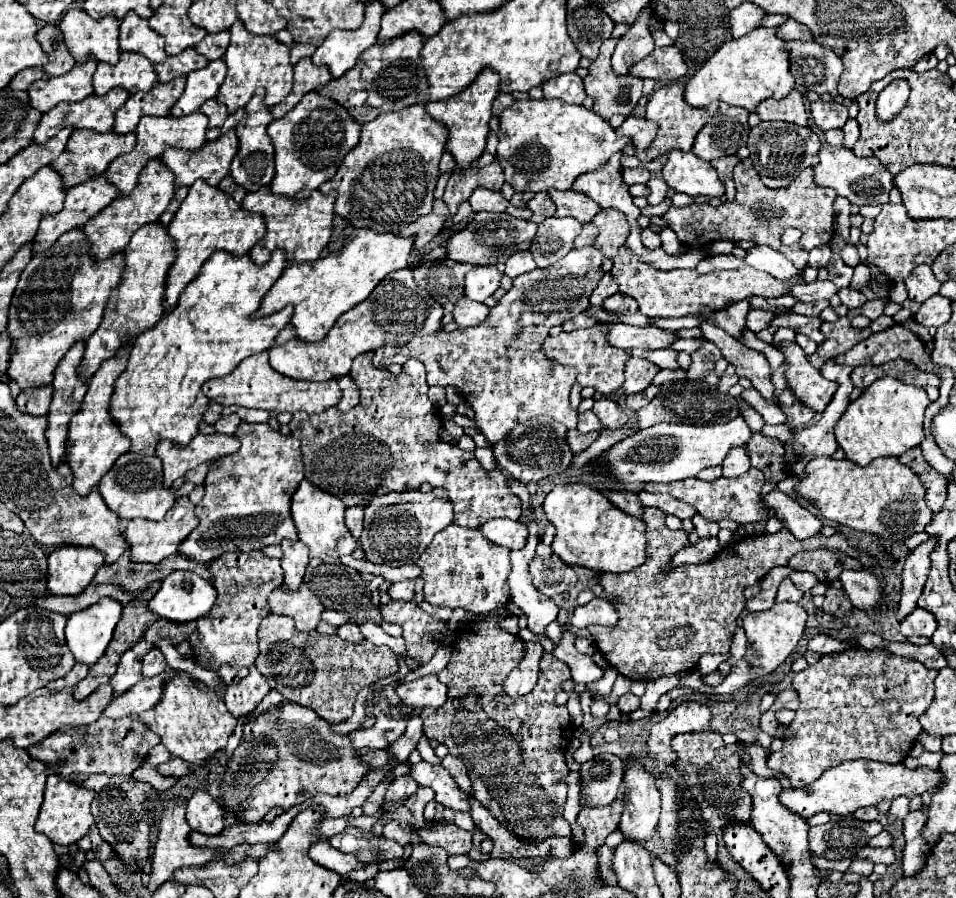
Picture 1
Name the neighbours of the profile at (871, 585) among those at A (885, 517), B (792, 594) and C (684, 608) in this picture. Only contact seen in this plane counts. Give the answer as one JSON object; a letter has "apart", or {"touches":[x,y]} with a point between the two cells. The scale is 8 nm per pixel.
{"A":"apart","B":"apart","C":{"touches":[870,570]}}

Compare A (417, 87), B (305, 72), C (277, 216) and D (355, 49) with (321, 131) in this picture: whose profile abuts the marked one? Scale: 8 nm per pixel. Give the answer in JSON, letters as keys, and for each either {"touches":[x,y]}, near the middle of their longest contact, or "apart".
{"A":{"touches":[339,104]},"B":{"touches":[295,105]},"C":{"touches":[291,196]},"D":"apart"}

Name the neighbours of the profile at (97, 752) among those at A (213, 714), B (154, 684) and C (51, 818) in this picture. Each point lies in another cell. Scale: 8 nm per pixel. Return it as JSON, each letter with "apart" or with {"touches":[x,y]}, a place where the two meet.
{"A":{"touches":[150,728]},"B":{"touches":[121,717]},"C":{"touches":[61,776]}}

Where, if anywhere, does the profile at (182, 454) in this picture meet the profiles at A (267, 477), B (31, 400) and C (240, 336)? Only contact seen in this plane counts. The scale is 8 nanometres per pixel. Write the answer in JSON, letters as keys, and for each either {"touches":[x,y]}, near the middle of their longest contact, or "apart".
{"A":{"touches":[232,452]},"B":"apart","C":{"touches":[173,442]}}

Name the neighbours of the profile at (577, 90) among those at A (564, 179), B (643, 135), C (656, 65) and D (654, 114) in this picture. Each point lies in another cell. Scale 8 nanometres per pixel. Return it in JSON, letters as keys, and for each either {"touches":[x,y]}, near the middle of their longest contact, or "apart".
{"A":{"touches":[562,100]},"B":"apart","C":"apart","D":"apart"}

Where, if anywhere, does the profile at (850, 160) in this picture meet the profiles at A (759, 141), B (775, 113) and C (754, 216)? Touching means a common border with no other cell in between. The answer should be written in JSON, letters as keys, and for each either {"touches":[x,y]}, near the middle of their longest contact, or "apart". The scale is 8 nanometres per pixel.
{"A":{"touches":[817,155]},"B":"apart","C":{"touches":[822,186]}}

